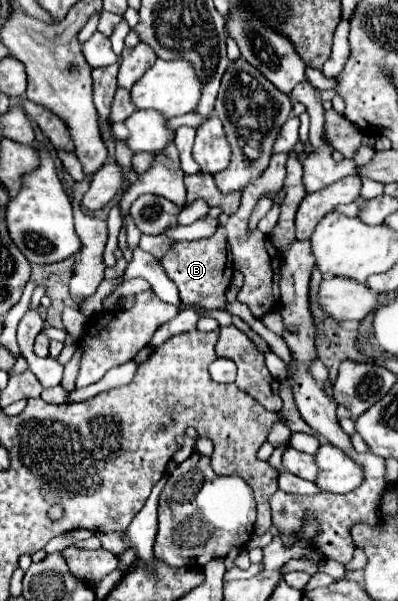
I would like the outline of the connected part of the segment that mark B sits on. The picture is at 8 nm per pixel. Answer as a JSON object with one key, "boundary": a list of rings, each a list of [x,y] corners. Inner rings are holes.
{"boundary":[[[218,229],[212,237],[206,237],[206,239],[174,243],[174,247],[162,257],[160,263],[166,269],[168,277],[178,285],[182,307],[202,305],[206,309],[224,309],[226,305],[224,293],[232,279],[226,229]]]}

